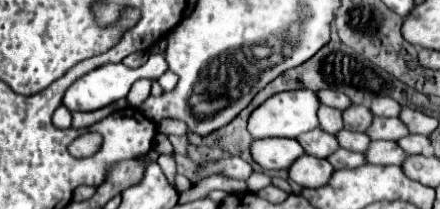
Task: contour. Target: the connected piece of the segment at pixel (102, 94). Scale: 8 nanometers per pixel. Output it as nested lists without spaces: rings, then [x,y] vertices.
[[[152,54],[146,64],[142,64],[140,68],[128,68],[123,63],[106,64],[106,66],[100,66],[96,68],[94,72],[88,72],[86,76],[78,78],[64,94],[64,106],[70,110],[70,112],[92,112],[92,110],[98,110],[98,108],[104,108],[116,100],[122,100],[126,98],[130,86],[140,80],[140,78],[160,78],[164,72],[168,70],[166,66],[166,60],[162,54]]]

